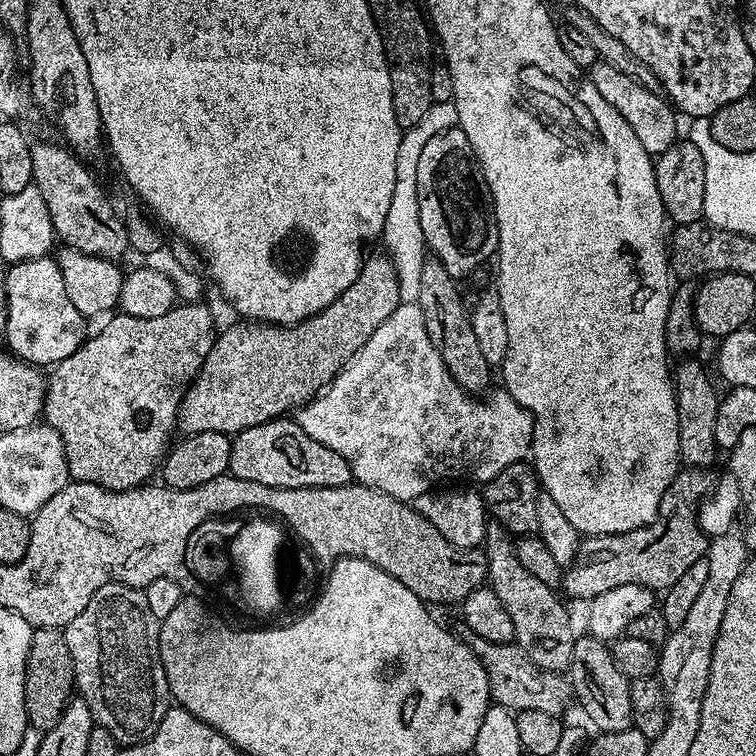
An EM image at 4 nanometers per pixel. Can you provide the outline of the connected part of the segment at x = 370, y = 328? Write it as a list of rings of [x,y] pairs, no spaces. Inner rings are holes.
[[[380,254],[380,256],[370,257],[369,260],[367,257],[367,259],[361,263],[360,273],[354,278],[354,282],[350,287],[346,290],[342,290],[342,294],[338,294],[338,298],[334,302],[330,302],[330,306],[326,306],[317,316],[310,316],[297,324],[266,324],[258,320],[249,320],[247,318],[237,319],[237,324],[230,325],[221,336],[219,333],[219,335],[213,339],[210,354],[206,354],[206,362],[200,367],[200,373],[197,374],[196,379],[188,385],[188,390],[184,393],[184,400],[180,404],[180,415],[178,417],[179,431],[184,434],[191,434],[193,432],[227,432],[229,434],[235,434],[241,432],[243,428],[258,426],[262,422],[283,417],[293,410],[303,408],[321,389],[332,383],[332,379],[350,362],[352,355],[366,343],[370,338],[370,334],[374,334],[374,330],[378,330],[378,326],[382,326],[382,322],[386,322],[386,318],[390,318],[390,314],[394,314],[394,310],[399,304],[400,291],[398,290],[398,274],[394,270],[392,259],[386,254]]]

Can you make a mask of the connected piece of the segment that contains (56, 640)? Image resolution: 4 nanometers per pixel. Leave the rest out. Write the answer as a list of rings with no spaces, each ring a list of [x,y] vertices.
[[[38,628],[33,631],[24,675],[24,689],[29,725],[41,734],[49,732],[64,716],[64,707],[74,696],[72,659],[61,629]]]

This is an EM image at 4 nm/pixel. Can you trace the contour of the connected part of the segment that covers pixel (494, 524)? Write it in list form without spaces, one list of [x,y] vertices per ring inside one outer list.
[[[493,518],[487,521],[484,539],[488,561],[487,579],[492,592],[502,598],[502,606],[506,606],[510,622],[514,622],[515,643],[544,671],[567,673],[572,666],[572,651],[578,636],[572,633],[572,620],[563,602],[550,586],[546,586],[546,582],[538,582],[538,578],[534,578],[534,574],[530,574],[530,570],[518,562],[513,537],[499,521]]]

